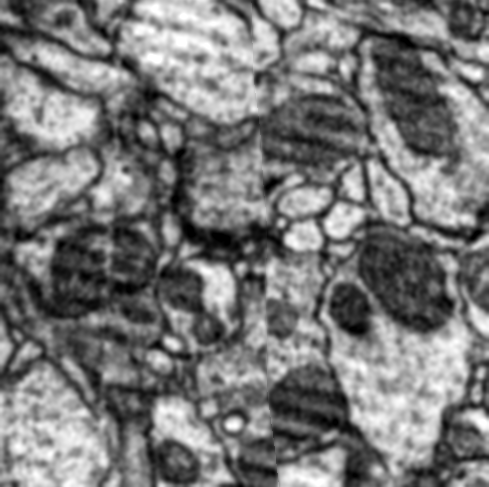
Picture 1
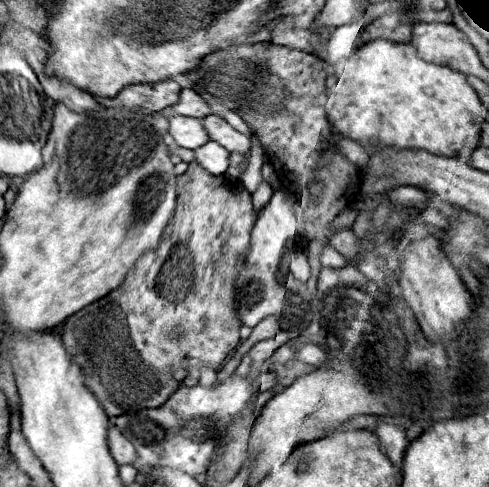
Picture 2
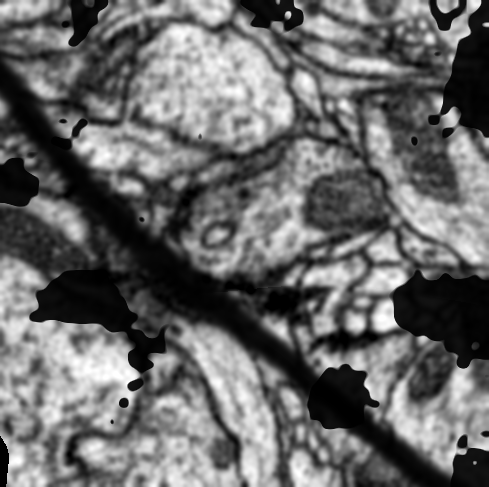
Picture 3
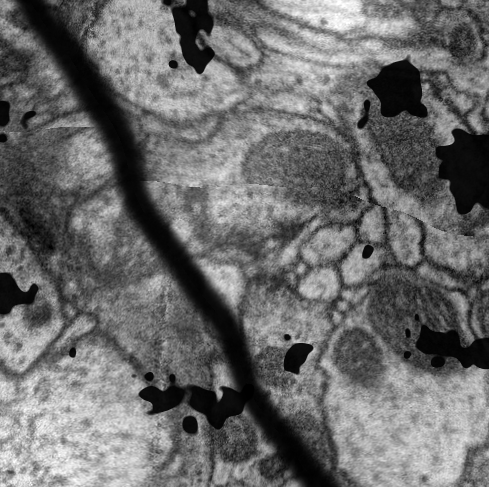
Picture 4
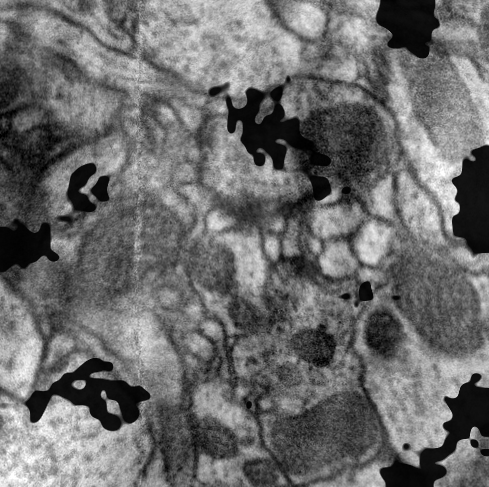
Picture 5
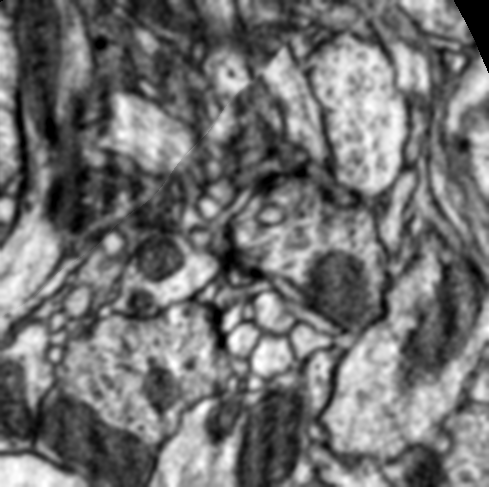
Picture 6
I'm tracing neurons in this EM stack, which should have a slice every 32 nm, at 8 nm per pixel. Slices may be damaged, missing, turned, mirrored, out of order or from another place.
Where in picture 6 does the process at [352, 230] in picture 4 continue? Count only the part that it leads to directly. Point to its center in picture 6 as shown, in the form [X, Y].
[272, 313]

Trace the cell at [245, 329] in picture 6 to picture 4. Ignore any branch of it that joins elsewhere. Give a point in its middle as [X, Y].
[319, 284]

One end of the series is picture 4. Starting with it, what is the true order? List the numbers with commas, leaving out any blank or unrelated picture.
4, 1, 5, 2, 3, 6

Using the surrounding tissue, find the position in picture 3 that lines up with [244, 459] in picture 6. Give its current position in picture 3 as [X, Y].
[485, 365]

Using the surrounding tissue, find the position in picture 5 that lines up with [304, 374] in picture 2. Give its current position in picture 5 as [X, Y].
[165, 321]

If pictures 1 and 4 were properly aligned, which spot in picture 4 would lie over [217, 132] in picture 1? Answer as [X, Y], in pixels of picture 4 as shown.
[177, 126]

